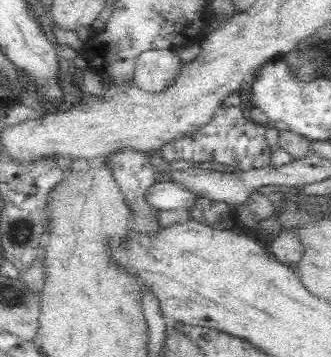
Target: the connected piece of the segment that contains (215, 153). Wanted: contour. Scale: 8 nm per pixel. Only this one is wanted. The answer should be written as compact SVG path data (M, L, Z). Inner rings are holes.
M220 105L208 125L190 137L167 143L160 153L159 160L169 165L176 160L188 161L194 166L204 161L215 161L242 171L264 167L270 163L271 157L270 148L265 141L265 131L266 127L252 121L241 107Z

